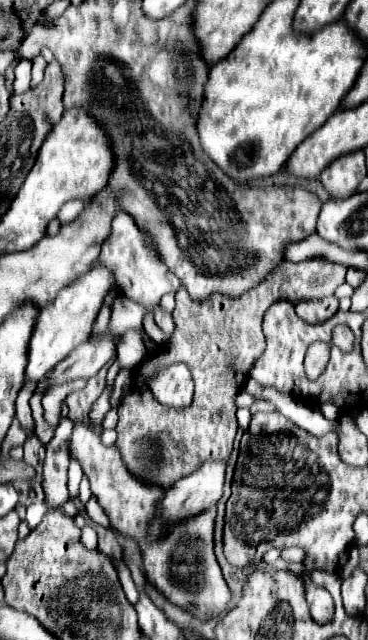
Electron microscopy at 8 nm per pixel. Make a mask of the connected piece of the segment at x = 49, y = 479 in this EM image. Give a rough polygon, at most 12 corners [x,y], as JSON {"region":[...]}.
{"region":[[62,417],[46,445],[42,491],[50,509],[68,499],[66,473],[74,421]]}

